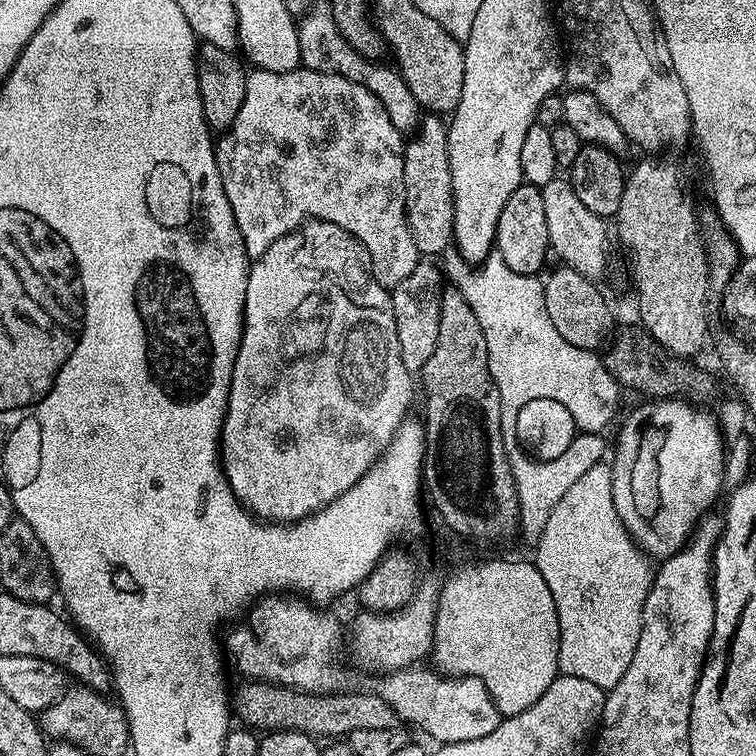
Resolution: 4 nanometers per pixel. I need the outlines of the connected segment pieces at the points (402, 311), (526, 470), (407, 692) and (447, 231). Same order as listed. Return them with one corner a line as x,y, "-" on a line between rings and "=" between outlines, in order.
421,262
398,286
391,289
394,306
394,326
398,326
398,350
402,350
402,366
418,374
426,366
434,345
438,342
438,322
442,318
442,294
446,287
444,276
435,268
435,263
=
512,416
512,452
507,454
508,465
514,478
515,488
518,490
519,539
528,546
535,546
541,541
543,530
546,528
547,519
550,518
550,510
558,504
558,501
574,484
582,478
590,468
601,463
607,455
605,437
599,433
583,431
570,444
569,449
559,458
552,460
538,460
532,458
517,442
517,418
=
413,666
387,673
378,688
378,695
396,711
405,725
421,728
430,739
436,740
437,745
486,738
490,730
500,725
501,714
481,680
473,676
441,674
424,667
=
425,115
414,135
404,145
404,213
408,219
410,238
414,238
414,246
424,258
436,258
432,256
451,249
454,244
448,124
440,120
443,119
439,115

